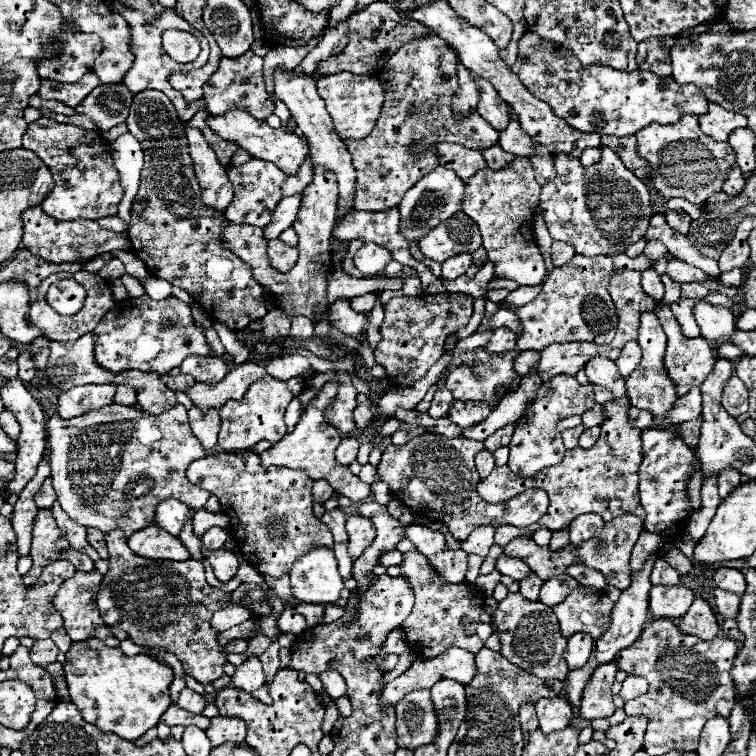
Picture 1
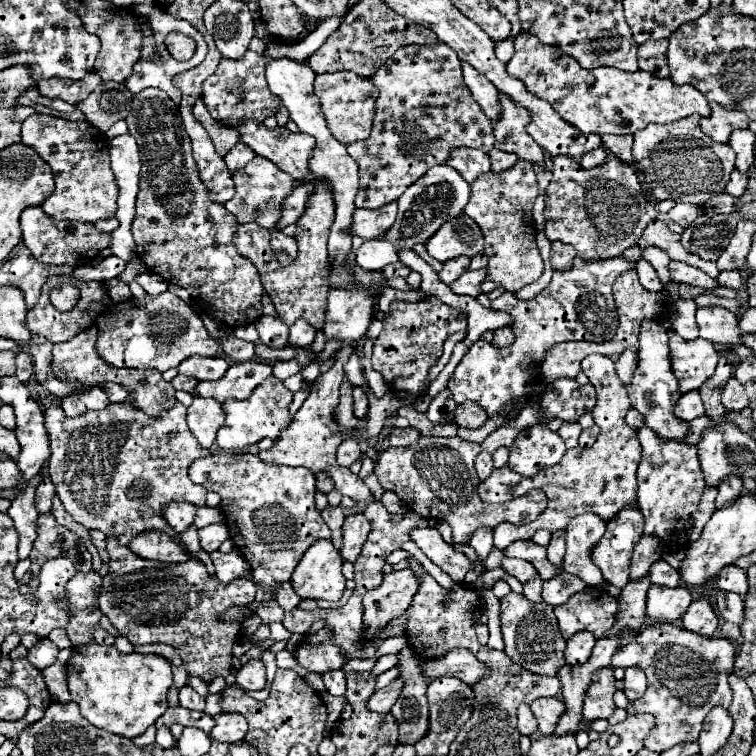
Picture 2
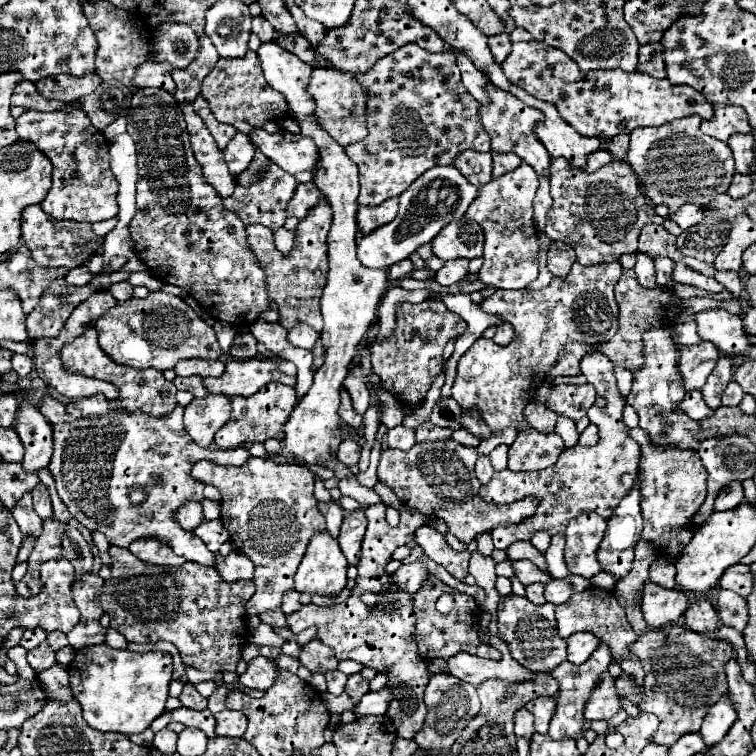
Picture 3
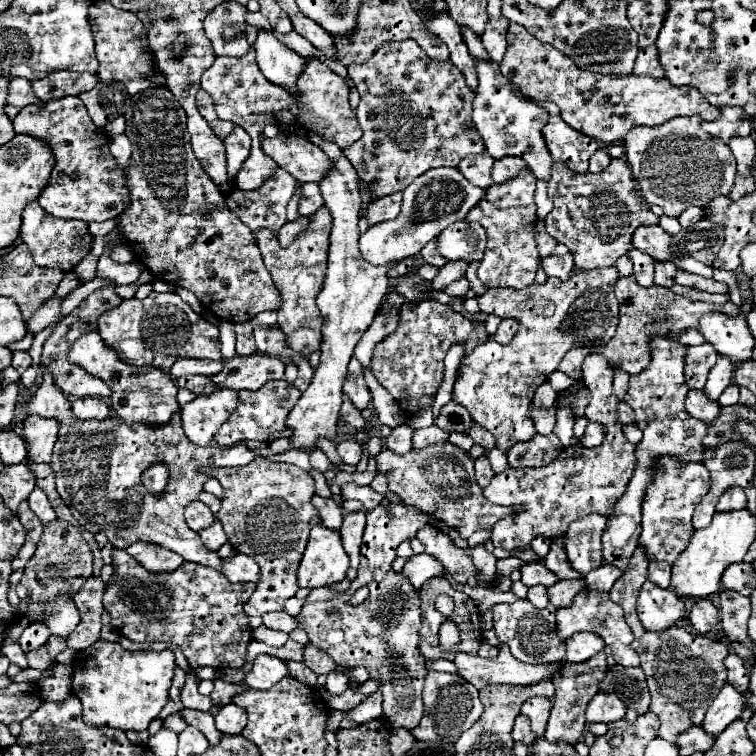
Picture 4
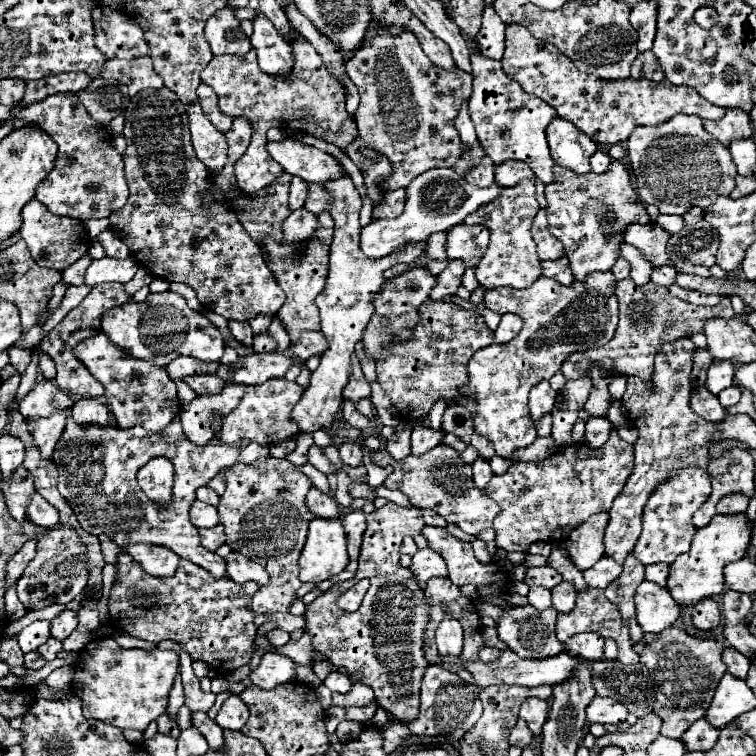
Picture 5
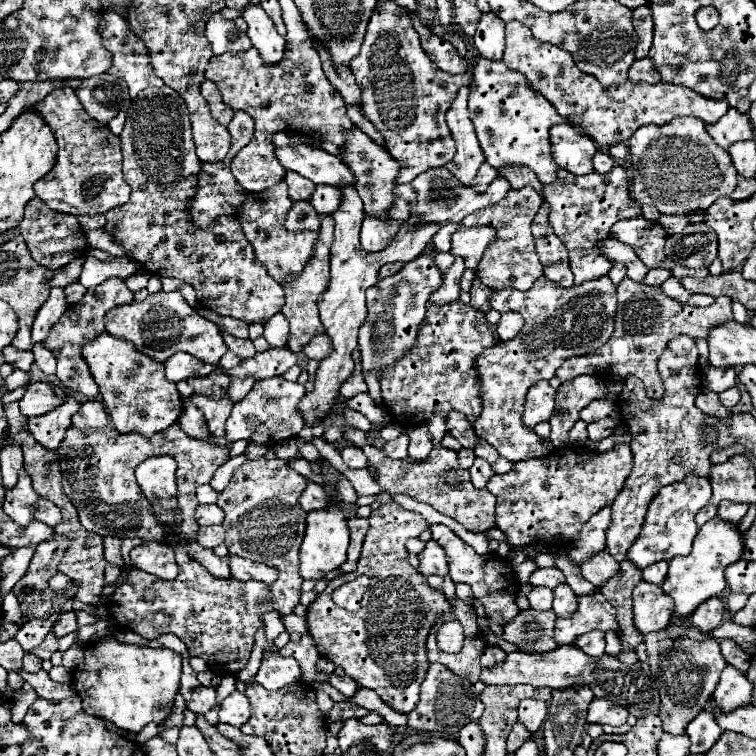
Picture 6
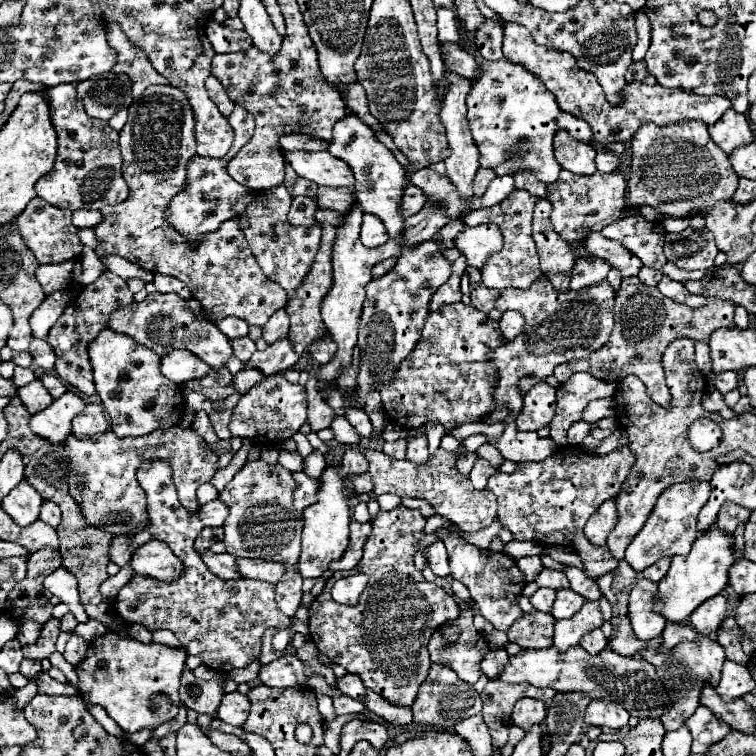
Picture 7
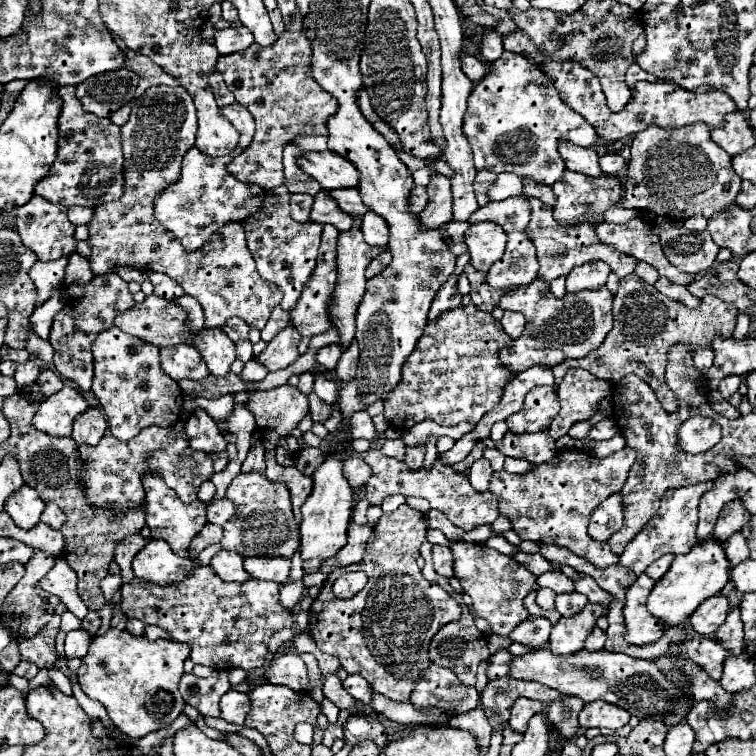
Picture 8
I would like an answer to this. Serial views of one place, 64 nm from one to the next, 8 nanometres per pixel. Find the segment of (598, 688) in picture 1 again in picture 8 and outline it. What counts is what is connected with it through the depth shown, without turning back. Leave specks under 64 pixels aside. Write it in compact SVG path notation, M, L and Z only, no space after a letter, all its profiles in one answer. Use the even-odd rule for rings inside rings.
M604 700L588 702L584 710L580 712L580 726L582 728L606 728L606 730L618 730L626 726L630 720L630 714L614 704L606 704Z

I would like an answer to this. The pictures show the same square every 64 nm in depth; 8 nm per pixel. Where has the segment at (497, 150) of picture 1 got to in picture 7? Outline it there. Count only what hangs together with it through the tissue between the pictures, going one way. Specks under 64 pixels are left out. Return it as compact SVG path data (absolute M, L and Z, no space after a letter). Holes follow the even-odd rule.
M516 172L514 176L514 184L520 190L528 190L532 196L536 198L546 198L546 186L532 174L532 172Z

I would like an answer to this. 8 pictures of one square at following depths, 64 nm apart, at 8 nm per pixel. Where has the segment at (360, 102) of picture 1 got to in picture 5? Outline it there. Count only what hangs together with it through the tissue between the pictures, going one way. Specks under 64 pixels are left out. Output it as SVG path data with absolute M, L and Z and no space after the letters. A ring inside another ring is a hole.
M300 34L296 36L292 48L296 62L294 70L286 78L274 78L264 74L258 68L254 48L246 56L226 54L212 58L212 62L200 74L202 82L216 92L220 112L232 118L246 118L252 124L252 142L246 154L234 166L236 184L242 192L256 192L274 182L282 174L282 168L270 160L270 154L266 154L268 128L276 126L292 132L306 132L312 134L314 138L336 144L340 150L344 150L358 136L356 122L352 114L346 112L344 86L324 68L320 54Z

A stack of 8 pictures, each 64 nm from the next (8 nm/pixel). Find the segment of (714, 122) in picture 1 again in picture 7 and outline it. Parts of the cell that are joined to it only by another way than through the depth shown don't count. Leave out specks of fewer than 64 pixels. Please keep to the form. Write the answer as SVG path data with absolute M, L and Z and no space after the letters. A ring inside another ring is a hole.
M732 108L726 110L724 116L716 124L708 126L708 132L710 132L712 140L728 154L734 148L750 144L754 140L754 134L752 134L752 128L748 124L746 114L738 114Z

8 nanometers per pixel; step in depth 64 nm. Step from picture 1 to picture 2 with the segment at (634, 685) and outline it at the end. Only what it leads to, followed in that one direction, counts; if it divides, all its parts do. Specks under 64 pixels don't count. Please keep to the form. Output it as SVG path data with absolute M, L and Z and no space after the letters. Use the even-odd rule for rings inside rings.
M626 668L626 676L624 676L624 690L626 698L638 700L644 692L646 692L646 676L638 670L638 668Z

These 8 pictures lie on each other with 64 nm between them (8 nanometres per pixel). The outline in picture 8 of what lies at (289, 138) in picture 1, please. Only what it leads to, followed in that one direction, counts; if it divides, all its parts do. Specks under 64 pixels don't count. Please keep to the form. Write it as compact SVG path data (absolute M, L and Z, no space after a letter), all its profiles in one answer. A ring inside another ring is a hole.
M330 150L302 152L298 158L298 168L318 180L324 190L358 186L358 172L354 170L354 164Z

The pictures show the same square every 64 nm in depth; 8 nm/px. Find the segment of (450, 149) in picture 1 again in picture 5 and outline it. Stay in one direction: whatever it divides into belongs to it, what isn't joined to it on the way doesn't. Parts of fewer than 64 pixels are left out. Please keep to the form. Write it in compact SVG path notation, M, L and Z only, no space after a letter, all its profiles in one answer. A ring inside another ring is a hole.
M484 156L482 160L478 160L478 164L474 164L474 168L470 168L470 172L466 172L466 180L480 188L494 184L494 162Z

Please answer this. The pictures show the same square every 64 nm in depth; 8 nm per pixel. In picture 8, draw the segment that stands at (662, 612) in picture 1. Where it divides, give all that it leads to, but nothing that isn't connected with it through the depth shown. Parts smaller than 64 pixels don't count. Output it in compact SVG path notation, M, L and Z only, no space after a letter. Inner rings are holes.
M640 574L638 580L628 588L626 592L626 606L624 606L624 618L626 618L626 640L630 644L652 644L664 634L664 624L656 616L652 616L646 610L646 598L654 588L654 580L646 574Z

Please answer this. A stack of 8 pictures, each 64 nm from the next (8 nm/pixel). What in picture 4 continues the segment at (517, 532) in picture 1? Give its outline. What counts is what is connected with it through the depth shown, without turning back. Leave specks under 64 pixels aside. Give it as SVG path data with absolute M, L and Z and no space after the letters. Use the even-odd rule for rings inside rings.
M590 354L584 358L582 362L582 380L584 384L590 388L592 392L592 400L586 408L586 418L588 420L594 420L598 424L602 424L606 428L606 440L596 446L596 448L584 448L580 444L576 446L570 446L570 448L564 448L560 452L560 456L544 466L544 468L506 468L504 472L496 474L490 484L484 488L484 498L494 502L494 504L500 504L500 506L516 506L520 508L518 514L514 516L508 516L500 522L494 524L492 528L492 542L496 548L504 548L504 550L512 550L512 548L518 548L518 546L526 546L530 544L536 536L546 536L546 538L558 538L558 536L564 536L566 534L566 528L570 522L578 520L578 518L584 518L588 514L604 514L604 516L610 516L614 504L618 502L618 498L622 496L622 492L626 492L626 486L634 474L634 468L636 468L636 444L628 442L626 436L622 434L622 424L618 422L618 398L612 390L612 374L614 370L610 368L608 360L602 356L602 354Z

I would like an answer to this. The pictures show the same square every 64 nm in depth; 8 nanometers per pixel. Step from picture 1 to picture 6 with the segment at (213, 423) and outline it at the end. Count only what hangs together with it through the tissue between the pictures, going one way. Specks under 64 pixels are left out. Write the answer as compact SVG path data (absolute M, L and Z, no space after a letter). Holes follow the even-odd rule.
M232 378L232 380L230 380L230 386L228 386L228 392L226 392L228 400L230 400L232 404L236 404L238 400L242 400L242 398L250 392L252 384L254 384L252 378L250 378L250 380L248 380L248 378ZM186 404L184 406L184 412L180 416L180 426L182 430L190 436L190 438L196 438L196 440L208 440L210 438L210 432L208 432L208 426L206 426L206 418L202 414L202 410L194 404Z

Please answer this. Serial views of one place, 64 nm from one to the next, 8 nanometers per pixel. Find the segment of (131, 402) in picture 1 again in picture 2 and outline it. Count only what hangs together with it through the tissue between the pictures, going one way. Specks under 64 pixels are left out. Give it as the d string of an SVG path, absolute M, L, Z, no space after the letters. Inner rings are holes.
M110 382L110 384L102 384L102 388L108 392L110 402L128 402L128 400L130 400L130 392L128 392L126 388L114 384L114 382Z

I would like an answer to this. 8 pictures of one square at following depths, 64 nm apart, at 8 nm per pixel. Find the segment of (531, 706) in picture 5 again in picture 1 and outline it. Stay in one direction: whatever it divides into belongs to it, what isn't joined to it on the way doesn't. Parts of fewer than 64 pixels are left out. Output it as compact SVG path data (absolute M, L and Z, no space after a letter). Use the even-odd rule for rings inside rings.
M562 696L556 698L542 698L536 702L536 714L540 720L540 730L542 732L554 732L570 726L574 710L570 708L570 702Z

